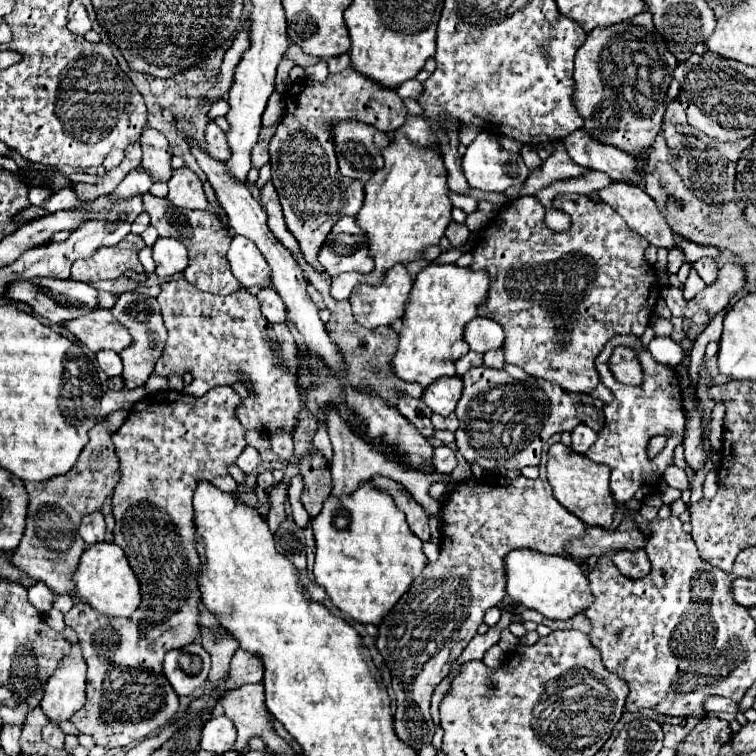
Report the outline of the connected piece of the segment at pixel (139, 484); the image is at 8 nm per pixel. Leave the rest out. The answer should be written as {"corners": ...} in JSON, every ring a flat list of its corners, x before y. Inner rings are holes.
{"corners":[[233,387,209,389,203,397,193,397,179,391,163,391,143,399,143,405,135,407,135,415,129,415,125,423,113,433,115,453,121,461,121,481,113,491,113,515,115,531,113,541,125,551,131,569,137,573,141,585,141,605,131,617,107,617,95,613,89,605,77,601,69,613,65,613,65,625,75,629,81,645,83,659,87,663,87,701,71,723,85,735,91,735,97,745,125,747,131,741,151,735,173,719,179,709,177,693,171,689,167,677,163,677,163,657,167,651,195,643,201,637,199,627,199,553,195,549,195,513,193,495,199,481,209,481,221,491,239,497,241,485,229,475,229,465,235,465,237,457,245,449,245,429,237,419,239,393]]}

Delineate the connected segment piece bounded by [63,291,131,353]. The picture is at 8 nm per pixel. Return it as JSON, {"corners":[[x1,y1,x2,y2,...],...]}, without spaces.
{"corners":[[99,291,97,297,99,309,93,309,83,317,65,321,63,327,67,327,89,351,97,353,101,349,113,349,119,353,127,345,131,345,131,335,119,321,115,321,115,317,109,311,115,305,117,295]]}

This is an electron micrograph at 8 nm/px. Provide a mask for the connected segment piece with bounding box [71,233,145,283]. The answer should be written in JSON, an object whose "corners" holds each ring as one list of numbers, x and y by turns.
{"corners":[[127,233,123,241,113,247,101,247,87,259,77,259,71,267,71,277,85,283,95,283,101,279,117,279,125,269,143,273,137,253,145,247,141,235]]}

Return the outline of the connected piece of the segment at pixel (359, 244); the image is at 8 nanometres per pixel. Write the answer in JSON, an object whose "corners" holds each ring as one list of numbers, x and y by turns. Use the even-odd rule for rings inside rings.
{"corners":[[341,217,335,223,323,249,319,249,317,261,331,277,341,273,373,271,373,261,367,253,367,241,363,231,355,225,355,217]]}

